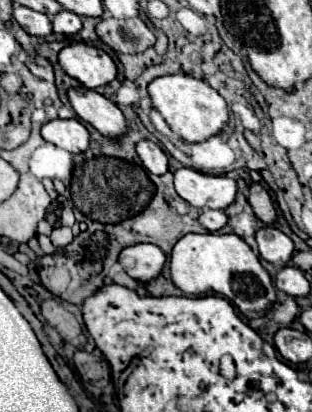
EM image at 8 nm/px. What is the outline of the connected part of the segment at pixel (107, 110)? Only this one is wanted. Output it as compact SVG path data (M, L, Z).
M83 86L71 88L67 96L77 116L101 134L107 134L107 138L121 138L125 134L127 126L123 112L105 96Z

